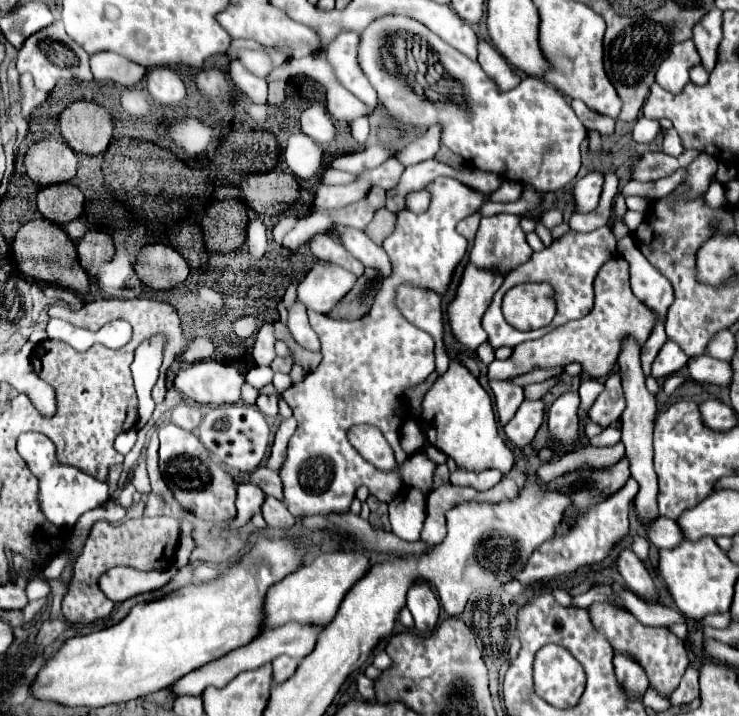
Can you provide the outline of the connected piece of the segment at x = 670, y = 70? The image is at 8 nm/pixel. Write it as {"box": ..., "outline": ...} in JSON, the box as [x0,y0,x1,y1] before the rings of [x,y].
{"box":[656,39,698,93],"outline":[[[688,39],[676,43],[666,61],[662,61],[662,65],[658,67],[656,83],[670,93],[680,93],[684,85],[690,81],[690,69],[696,65],[698,65],[698,51],[694,47],[694,41]]]}

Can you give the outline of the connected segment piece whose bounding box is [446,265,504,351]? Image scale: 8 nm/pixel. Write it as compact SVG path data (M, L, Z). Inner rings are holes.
M466 265L464 273L460 277L458 289L456 289L456 299L452 299L448 303L446 311L448 311L450 331L452 331L454 339L460 341L470 351L476 351L488 339L486 331L480 325L480 317L486 311L486 307L490 305L492 295L498 291L498 287L502 285L502 281L504 281L504 275L500 275L500 273L490 273L488 269L478 269L474 265Z

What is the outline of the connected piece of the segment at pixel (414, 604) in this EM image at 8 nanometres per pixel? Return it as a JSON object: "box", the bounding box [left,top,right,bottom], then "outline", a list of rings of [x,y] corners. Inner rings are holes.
{"box":[406,581,440,633],"outline":[[[420,581],[418,585],[412,585],[408,589],[406,605],[408,605],[410,613],[414,615],[414,623],[416,623],[418,631],[428,633],[436,627],[440,603],[438,603],[434,591],[430,589],[430,585],[426,581]]]}

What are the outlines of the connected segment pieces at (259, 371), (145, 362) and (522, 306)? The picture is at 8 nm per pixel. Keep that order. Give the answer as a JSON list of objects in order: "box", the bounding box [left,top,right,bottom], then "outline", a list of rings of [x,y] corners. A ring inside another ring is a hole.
[{"box":[246,367,272,389],"outline":[[[254,367],[254,369],[250,369],[248,373],[246,373],[246,381],[252,385],[252,387],[256,387],[256,389],[262,389],[266,383],[270,383],[272,381],[272,369],[270,367]]]},{"box":[132,337,162,427],"outline":[[[152,337],[136,349],[132,363],[132,377],[138,395],[138,427],[144,427],[154,411],[154,399],[150,391],[158,379],[158,369],[162,363],[162,337]]]},{"box":[502,283,556,331],"outline":[[[526,283],[514,286],[503,297],[502,313],[518,331],[532,331],[550,325],[556,313],[552,285]]]}]

